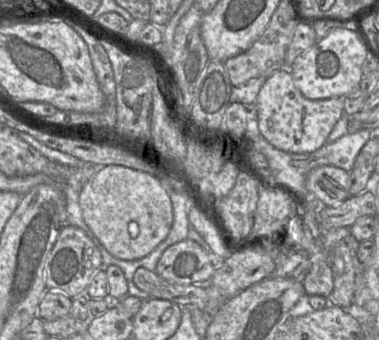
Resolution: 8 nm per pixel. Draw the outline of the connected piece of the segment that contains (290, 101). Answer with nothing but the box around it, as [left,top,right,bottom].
[256,68,344,153]

